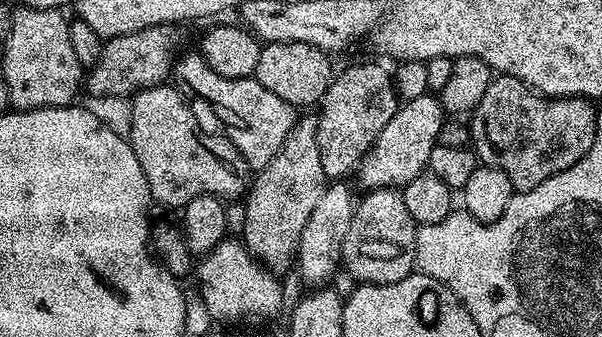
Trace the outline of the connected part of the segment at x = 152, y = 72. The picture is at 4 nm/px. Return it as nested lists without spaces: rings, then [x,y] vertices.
[[[150,26],[141,32],[106,39],[95,65],[85,78],[85,90],[95,98],[130,99],[141,90],[164,85],[172,77],[177,62],[175,42],[167,26]]]

